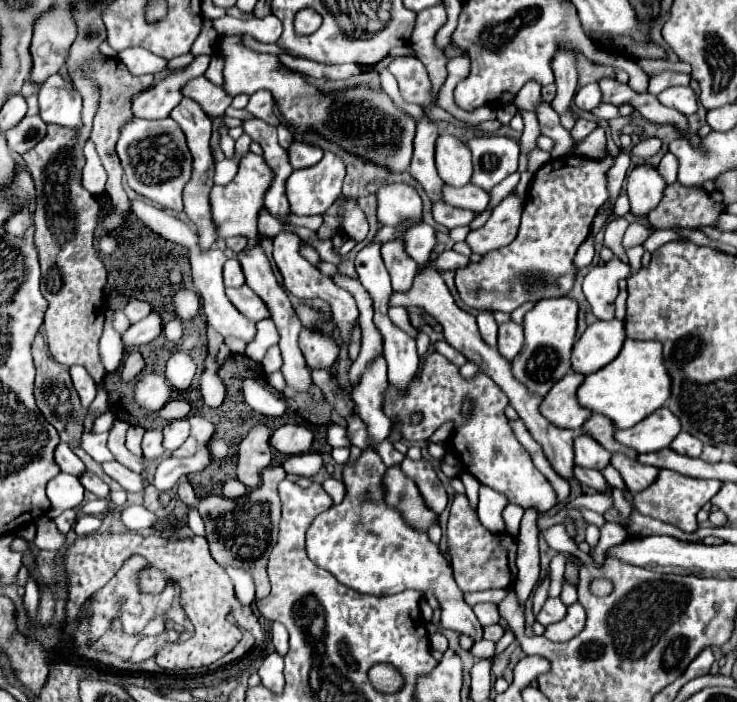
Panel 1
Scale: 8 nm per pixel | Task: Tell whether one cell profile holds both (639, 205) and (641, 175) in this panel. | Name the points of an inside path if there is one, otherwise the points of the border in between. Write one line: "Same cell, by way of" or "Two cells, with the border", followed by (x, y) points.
Same cell, by way of (639, 190)

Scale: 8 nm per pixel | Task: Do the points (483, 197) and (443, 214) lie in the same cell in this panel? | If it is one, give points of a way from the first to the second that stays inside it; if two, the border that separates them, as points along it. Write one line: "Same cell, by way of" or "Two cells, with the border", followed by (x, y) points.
Two cells, with the border (443, 201), (446, 204), (449, 204), (450, 206), (472, 210), (472, 212), (477, 213)

